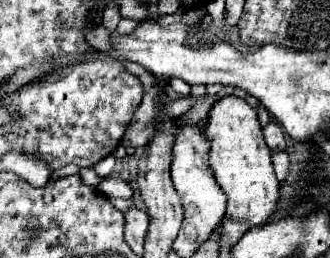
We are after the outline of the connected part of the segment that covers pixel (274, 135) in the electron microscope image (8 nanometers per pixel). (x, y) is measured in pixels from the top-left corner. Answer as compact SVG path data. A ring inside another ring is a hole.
M271 121L265 129L263 129L263 135L265 135L265 141L269 145L271 151L283 151L285 149L285 137L283 137L283 129L279 123Z

